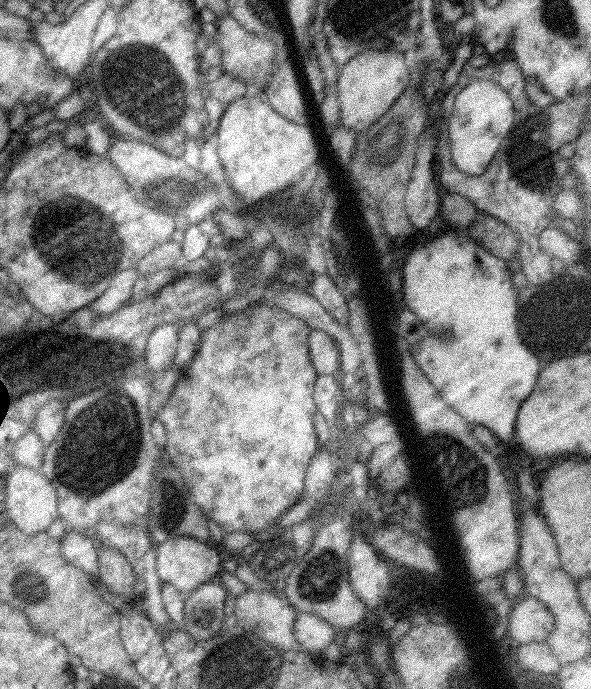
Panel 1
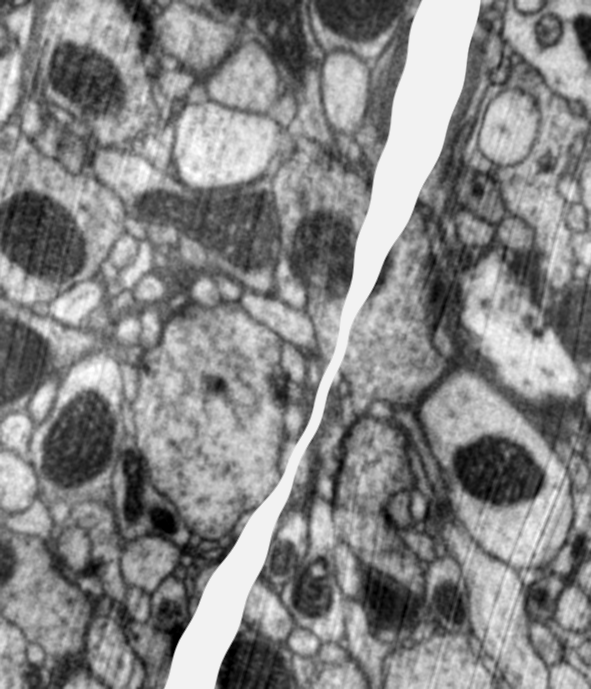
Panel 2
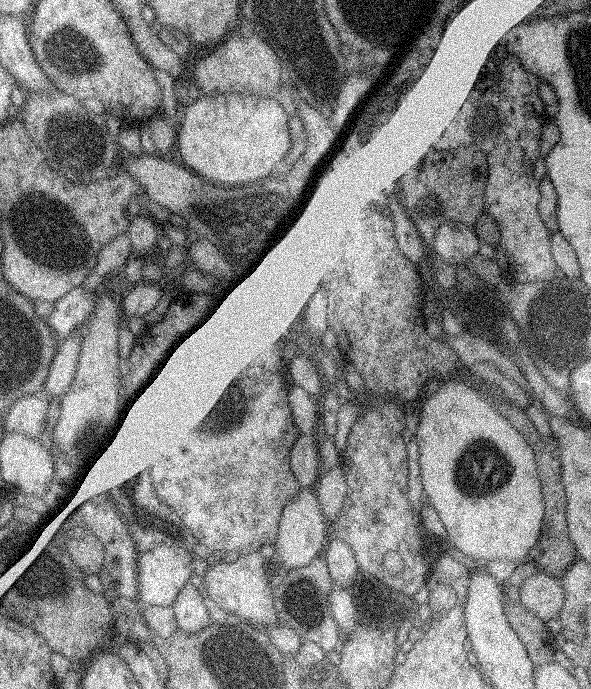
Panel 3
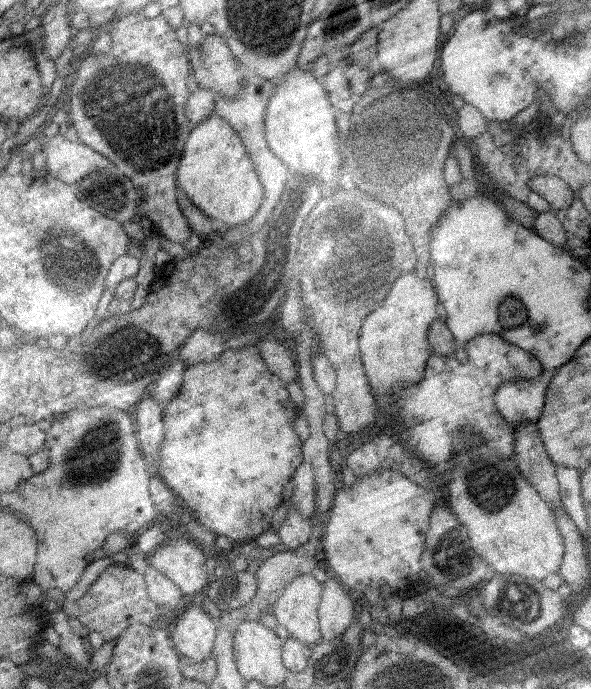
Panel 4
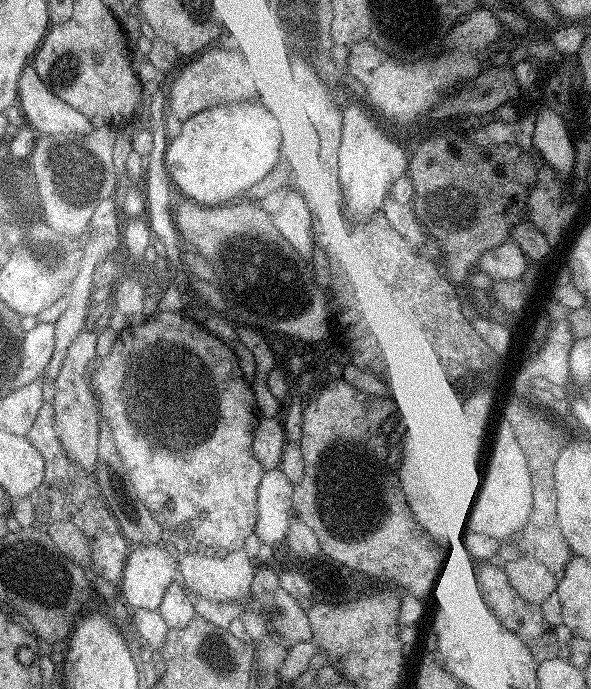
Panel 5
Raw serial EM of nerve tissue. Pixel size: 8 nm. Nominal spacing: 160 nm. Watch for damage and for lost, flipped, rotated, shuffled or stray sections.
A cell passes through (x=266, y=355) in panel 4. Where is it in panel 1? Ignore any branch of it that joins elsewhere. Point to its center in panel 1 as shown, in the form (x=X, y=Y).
(x=324, y=355)

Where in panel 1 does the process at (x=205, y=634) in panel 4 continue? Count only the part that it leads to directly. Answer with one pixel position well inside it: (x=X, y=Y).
(x=204, y=606)

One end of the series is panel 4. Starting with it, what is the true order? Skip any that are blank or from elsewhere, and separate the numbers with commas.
4, 1, 2, 3, 5

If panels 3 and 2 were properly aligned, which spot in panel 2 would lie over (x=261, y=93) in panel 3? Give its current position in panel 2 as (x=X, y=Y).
(x=249, y=97)

